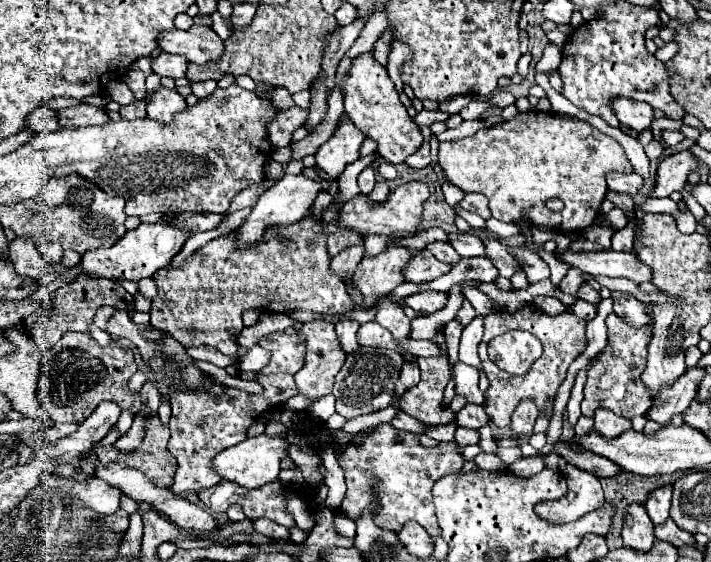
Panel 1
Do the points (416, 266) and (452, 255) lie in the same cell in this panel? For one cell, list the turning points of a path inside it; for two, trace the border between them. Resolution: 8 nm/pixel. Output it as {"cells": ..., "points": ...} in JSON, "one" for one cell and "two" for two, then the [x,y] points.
{"cells":"two","points":[[426,248],[438,260],[453,265]]}

